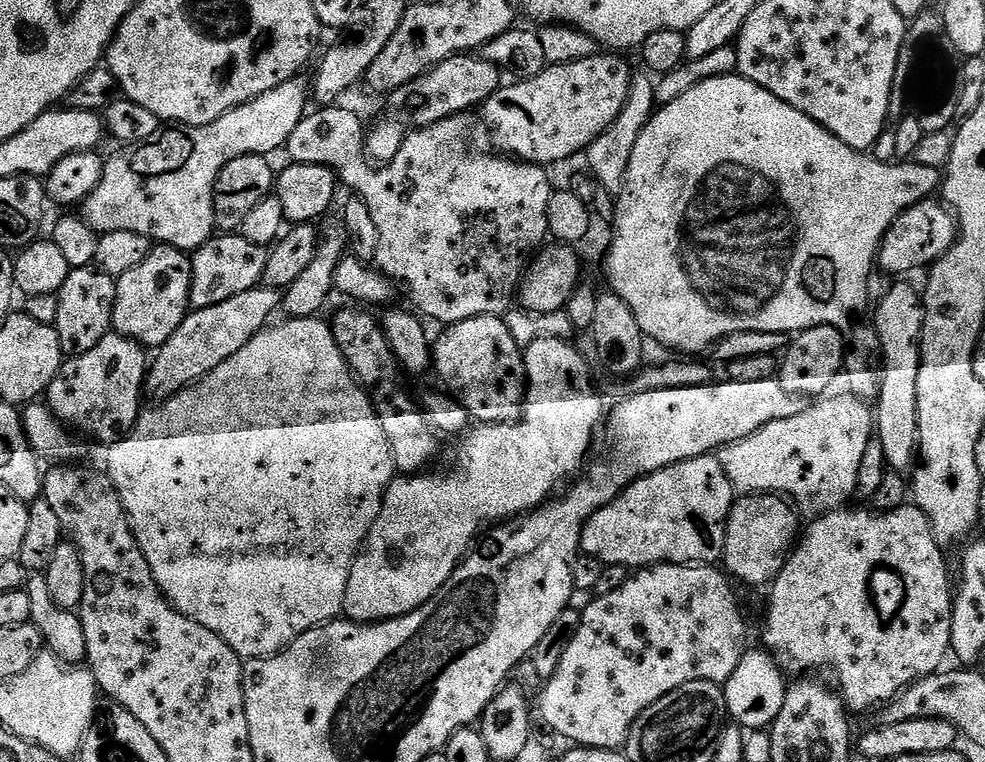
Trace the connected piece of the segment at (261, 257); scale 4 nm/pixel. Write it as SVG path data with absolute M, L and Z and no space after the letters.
M216 234L200 248L191 253L192 282L190 284L190 305L193 309L206 306L218 306L234 294L257 287L263 281L264 271L268 265L270 252L268 248L254 242L246 242L239 234Z

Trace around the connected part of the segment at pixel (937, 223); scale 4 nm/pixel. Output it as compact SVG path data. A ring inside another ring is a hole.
M929 198L923 204L916 204L912 208L908 208L900 215L899 223L901 225L908 224L908 228L900 228L901 226L893 226L889 228L888 235L884 237L880 251L878 253L878 268L884 272L889 272L890 275L896 276L892 278L900 278L903 272L912 272L915 268L927 269L929 266L936 263L940 257L944 256L948 249L954 243L954 237L958 232L958 224L954 219L953 213L947 207L936 205L935 199Z

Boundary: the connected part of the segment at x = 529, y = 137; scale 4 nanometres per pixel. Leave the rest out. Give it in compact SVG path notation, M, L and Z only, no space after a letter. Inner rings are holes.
M595 54L590 57L582 58L581 61L572 61L569 64L554 64L545 67L544 71L539 72L534 78L529 80L517 79L512 82L512 85L502 86L498 91L485 100L482 105L482 113L484 112L484 124L488 127L488 132L492 135L492 144L497 153L503 154L508 158L515 158L524 161L525 164L539 164L541 166L549 166L548 164L556 164L559 160L568 160L571 156L578 157L585 150L591 146L591 144L599 138L599 136L607 130L608 127L618 118L621 114L623 107L626 106L627 95L630 94L631 82L634 75L634 68L631 68L626 61L623 60L623 55L620 54L604 54L608 56L602 56L602 54Z

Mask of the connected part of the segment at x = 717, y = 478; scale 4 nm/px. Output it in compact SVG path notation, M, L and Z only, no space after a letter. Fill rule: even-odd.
M712 454L690 458L633 480L620 495L595 512L590 522L586 522L580 535L580 547L583 555L598 558L605 566L617 564L629 570L651 568L654 564L712 566L724 555L728 515L733 503L734 489L719 459Z

